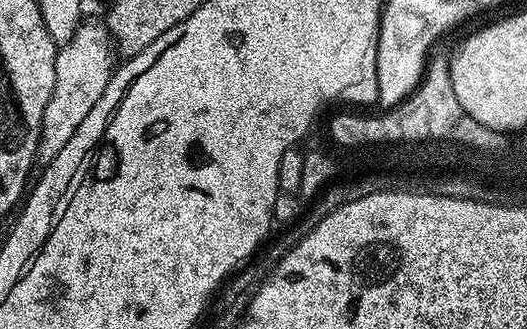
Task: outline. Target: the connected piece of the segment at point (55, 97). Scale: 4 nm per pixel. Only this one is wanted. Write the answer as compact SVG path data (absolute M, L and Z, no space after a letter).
M84 20L78 31L69 39L69 43L58 46L55 55L55 82L53 83L53 95L49 95L49 104L45 106L45 115L41 115L41 135L39 146L35 152L38 164L43 167L50 166L59 157L59 152L70 143L76 140L81 123L85 123L85 115L97 107L97 99L105 91L105 87L111 81L111 74L117 68L117 53L113 48L110 33L107 32L106 24L95 21Z

